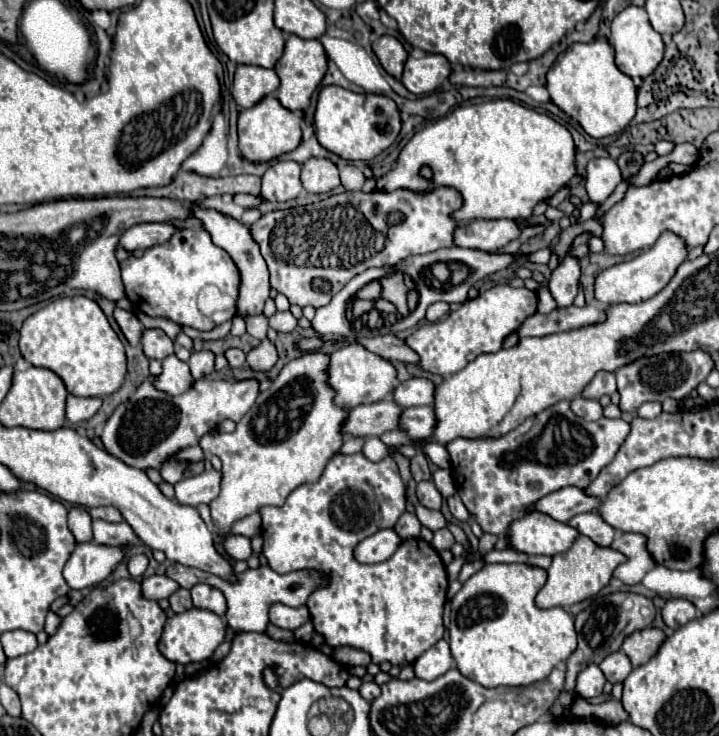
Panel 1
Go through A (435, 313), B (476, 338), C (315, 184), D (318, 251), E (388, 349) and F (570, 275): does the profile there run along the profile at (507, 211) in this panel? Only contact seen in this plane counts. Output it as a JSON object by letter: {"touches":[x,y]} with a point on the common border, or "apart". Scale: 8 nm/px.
{"A":"apart","B":"apart","C":"apart","D":{"touches":[430,189]},"E":"apart","F":"apart"}

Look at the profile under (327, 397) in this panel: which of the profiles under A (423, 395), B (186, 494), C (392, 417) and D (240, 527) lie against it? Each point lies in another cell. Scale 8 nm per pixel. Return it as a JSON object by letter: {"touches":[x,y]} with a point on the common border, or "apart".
{"A":"apart","B":{"touches":[220,488]},"C":{"touches":[345,422]},"D":{"touches":[241,518]}}

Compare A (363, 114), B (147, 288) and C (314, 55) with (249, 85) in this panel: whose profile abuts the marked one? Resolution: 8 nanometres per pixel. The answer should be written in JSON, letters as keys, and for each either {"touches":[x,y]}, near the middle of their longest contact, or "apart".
{"A":"apart","B":"apart","C":{"touches":[278,78]}}

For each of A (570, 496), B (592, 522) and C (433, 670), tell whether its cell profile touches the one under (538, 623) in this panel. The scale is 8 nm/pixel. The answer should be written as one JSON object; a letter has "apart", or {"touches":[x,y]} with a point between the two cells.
{"A":"apart","B":"apart","C":{"touches":[451,652]}}

